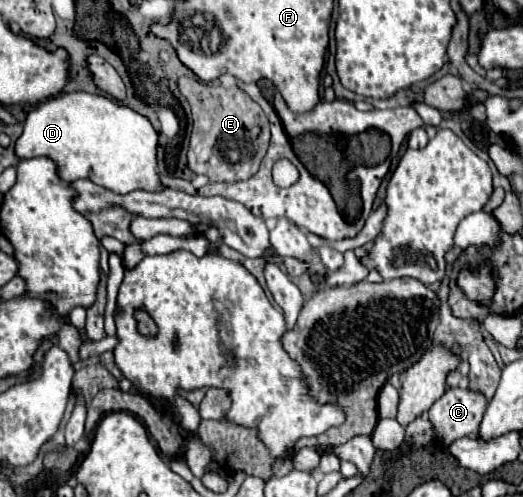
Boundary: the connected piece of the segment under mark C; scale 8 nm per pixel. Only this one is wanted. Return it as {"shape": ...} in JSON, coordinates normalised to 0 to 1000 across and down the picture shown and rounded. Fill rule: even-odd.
{"shape":[[[857,783],[818,827],[818,843],[837,867],[849,895],[891,875],[914,875],[918,847],[929,827],[929,799],[902,783]]]}

